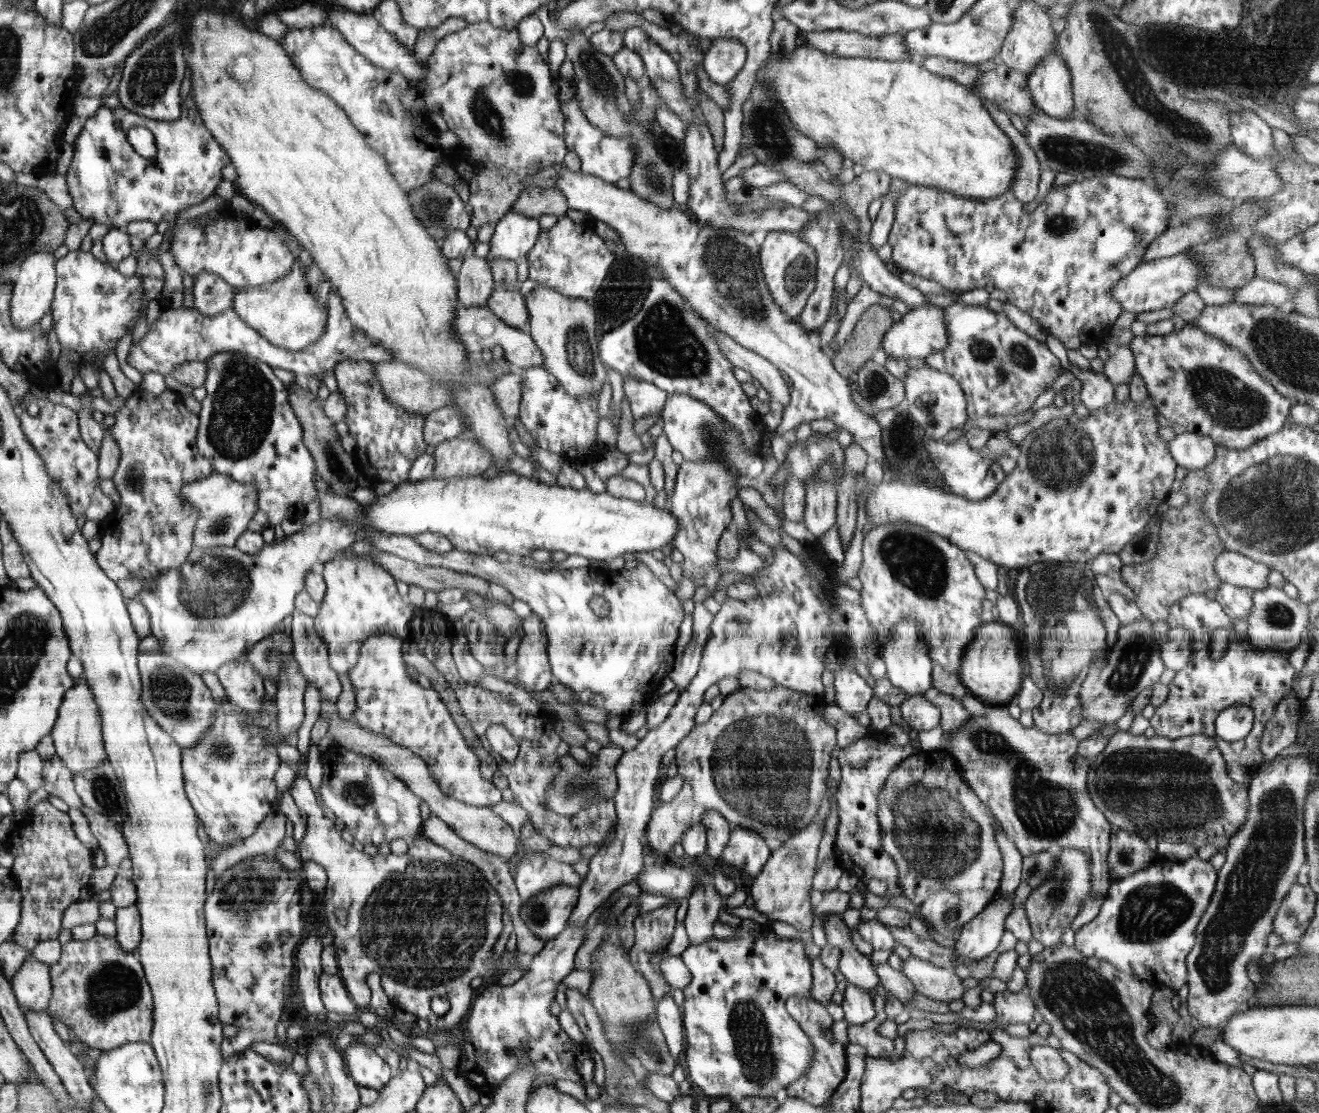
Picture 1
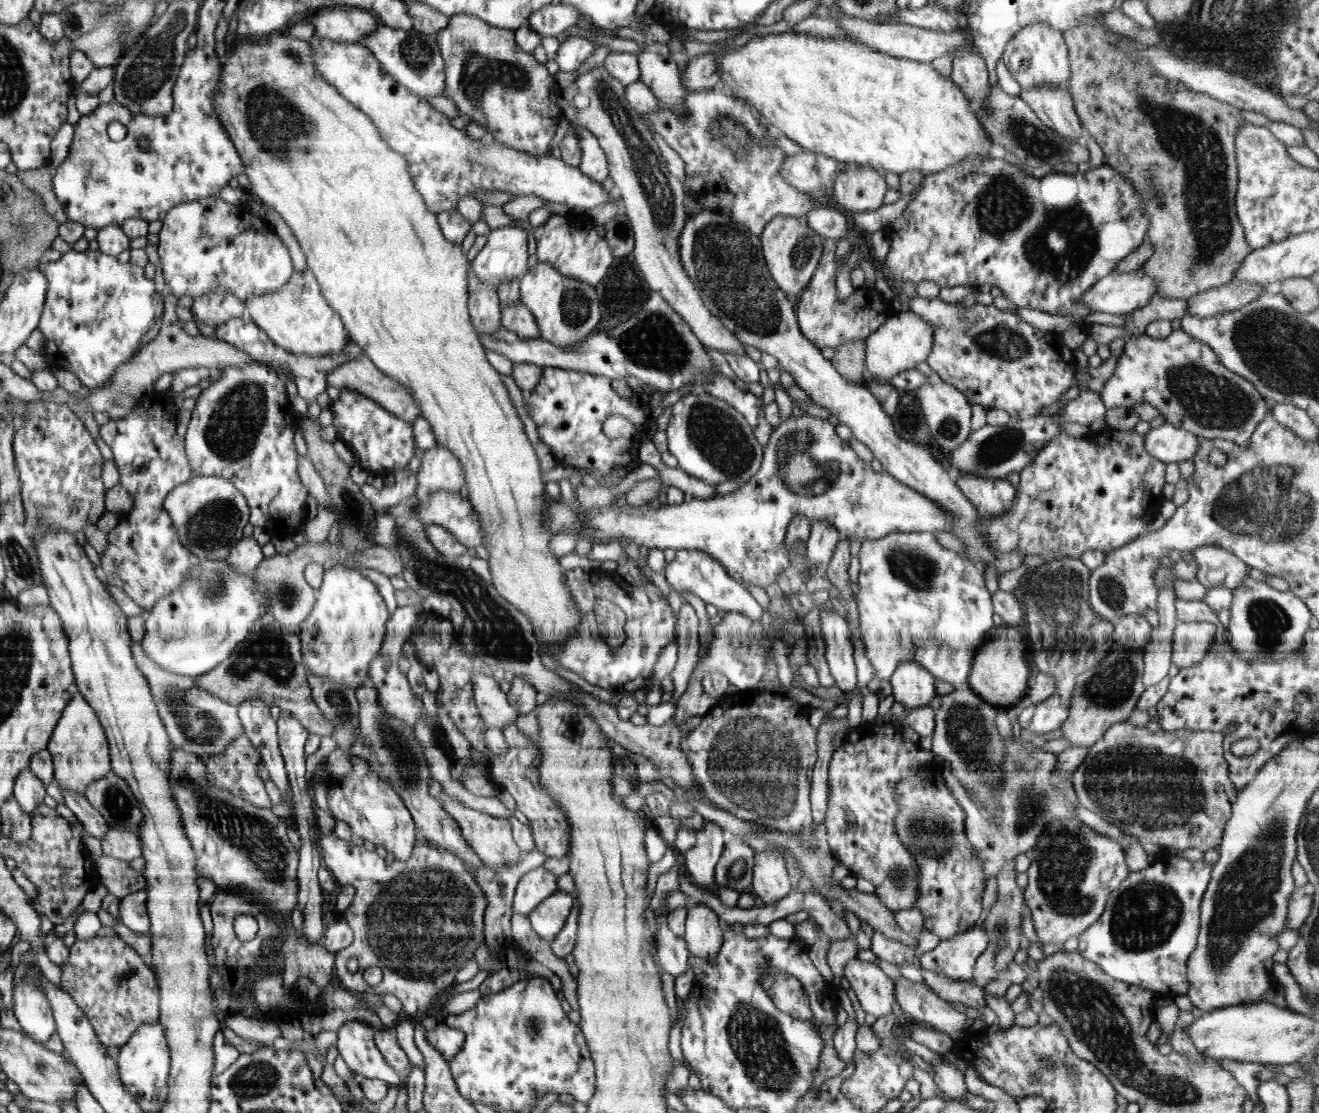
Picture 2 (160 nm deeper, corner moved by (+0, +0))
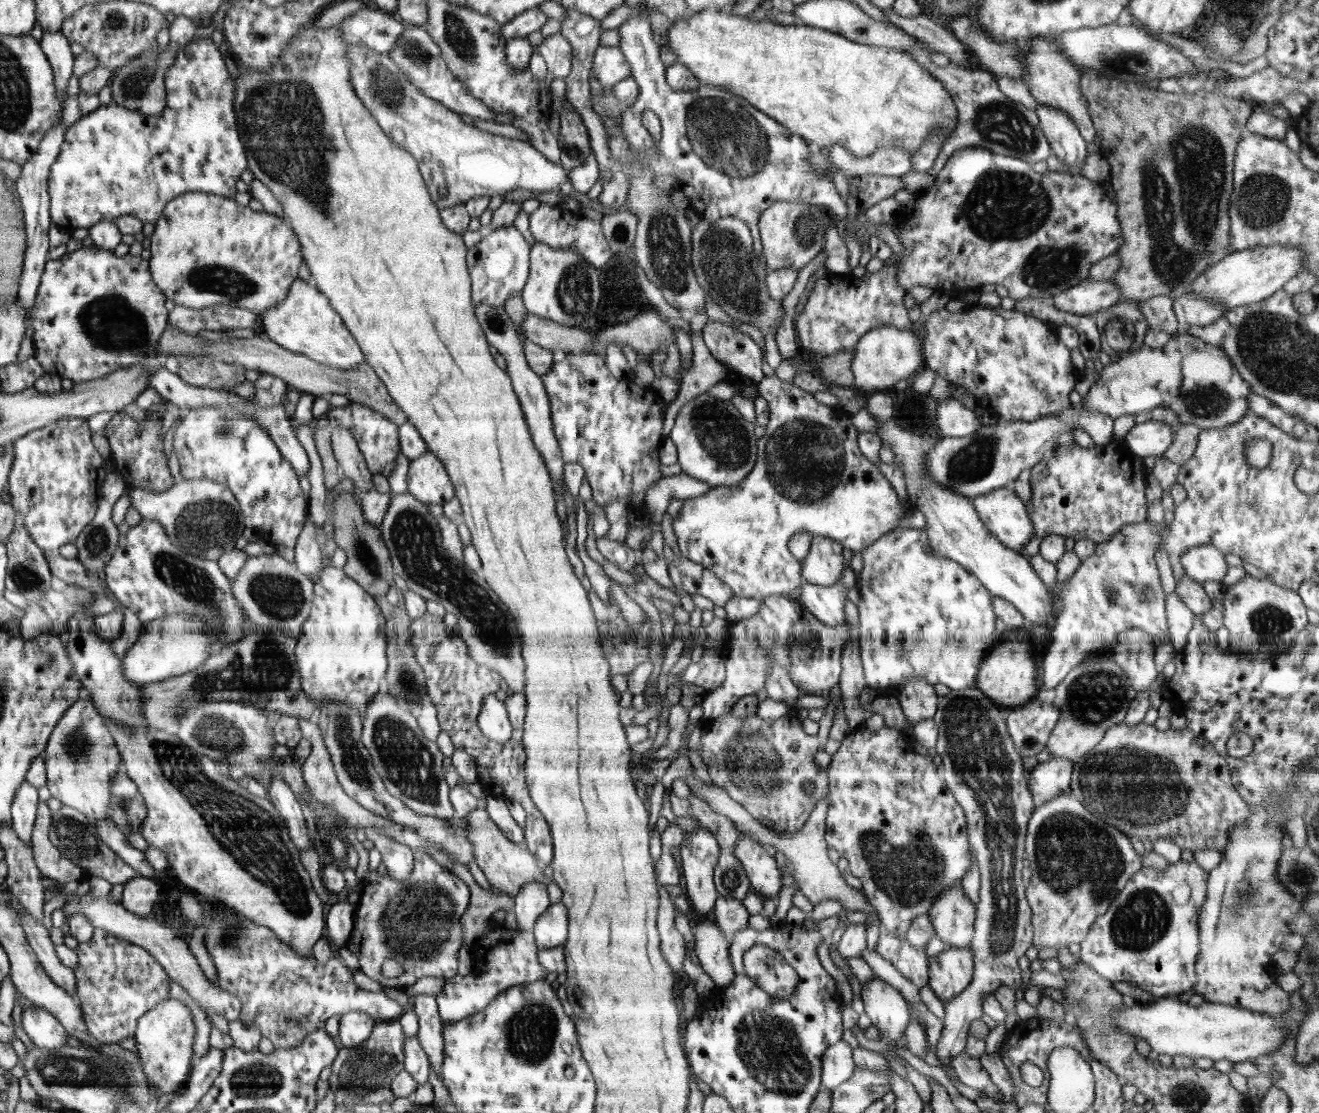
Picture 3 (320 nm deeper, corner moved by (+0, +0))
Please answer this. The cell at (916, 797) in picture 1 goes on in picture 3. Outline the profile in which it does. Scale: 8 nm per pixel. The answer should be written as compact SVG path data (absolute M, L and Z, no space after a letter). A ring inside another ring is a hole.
M957 882L942 891L927 914L935 934L949 947L966 948L973 939L976 906L964 895L964 887Z

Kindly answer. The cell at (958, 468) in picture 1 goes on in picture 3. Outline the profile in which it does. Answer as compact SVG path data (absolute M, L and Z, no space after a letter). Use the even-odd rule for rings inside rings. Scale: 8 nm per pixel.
M1012 486L997 488L972 501L990 534L1016 553L1020 553L1035 535L1027 506Z

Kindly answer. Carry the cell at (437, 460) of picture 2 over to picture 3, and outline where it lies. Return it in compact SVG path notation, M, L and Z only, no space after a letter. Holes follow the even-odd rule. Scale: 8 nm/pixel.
M430 452L409 462L406 484L408 492L426 505L443 505L456 494L444 461Z

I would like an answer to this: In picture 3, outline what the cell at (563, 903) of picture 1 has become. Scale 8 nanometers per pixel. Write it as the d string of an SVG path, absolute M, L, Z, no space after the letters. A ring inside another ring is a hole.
M550 904L536 920L531 932L537 936L537 943L546 950L563 946L567 941L568 909L559 904Z

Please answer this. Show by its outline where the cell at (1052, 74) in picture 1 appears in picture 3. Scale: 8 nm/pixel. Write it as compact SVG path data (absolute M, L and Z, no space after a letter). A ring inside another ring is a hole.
M1045 104L1035 111L1054 156L1068 166L1069 174L1080 174L1088 152L1076 123L1064 111Z

